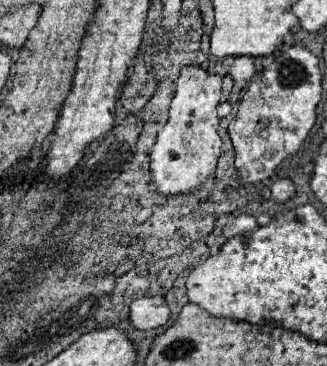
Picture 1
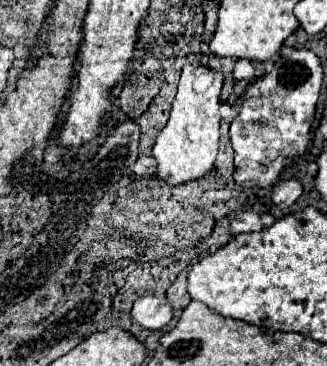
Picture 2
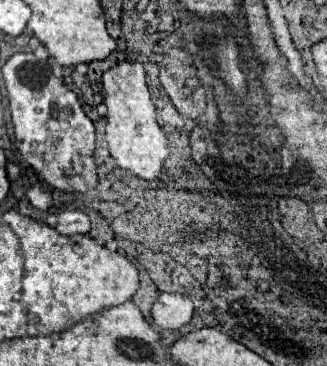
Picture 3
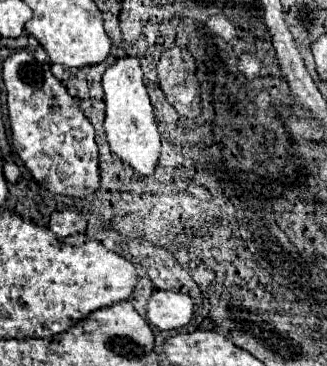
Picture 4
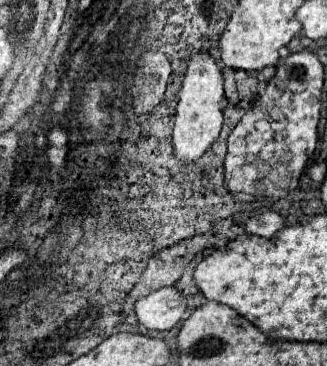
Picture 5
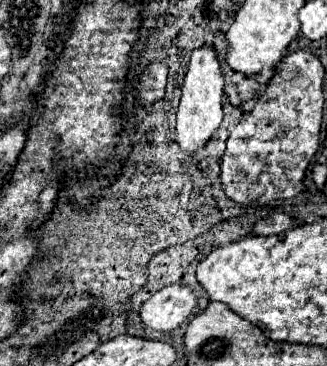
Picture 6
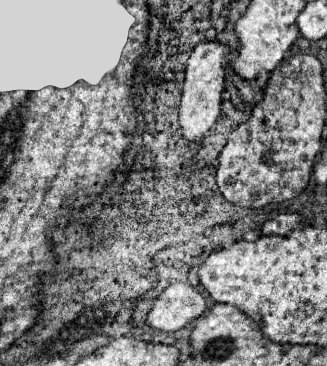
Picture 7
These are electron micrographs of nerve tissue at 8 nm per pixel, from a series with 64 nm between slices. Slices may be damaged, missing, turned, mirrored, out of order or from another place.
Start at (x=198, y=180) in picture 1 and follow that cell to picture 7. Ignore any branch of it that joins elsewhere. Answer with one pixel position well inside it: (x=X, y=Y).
(x=200, y=110)

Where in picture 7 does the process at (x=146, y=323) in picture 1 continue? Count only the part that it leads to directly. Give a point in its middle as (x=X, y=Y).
(x=180, y=303)

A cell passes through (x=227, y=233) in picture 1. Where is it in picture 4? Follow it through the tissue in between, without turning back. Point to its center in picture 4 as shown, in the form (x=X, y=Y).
(x=65, y=223)

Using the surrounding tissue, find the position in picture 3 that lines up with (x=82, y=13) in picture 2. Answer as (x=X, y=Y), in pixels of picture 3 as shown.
(x=244, y=13)

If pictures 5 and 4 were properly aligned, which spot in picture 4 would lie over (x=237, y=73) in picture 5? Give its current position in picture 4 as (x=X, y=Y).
(x=89, y=73)

